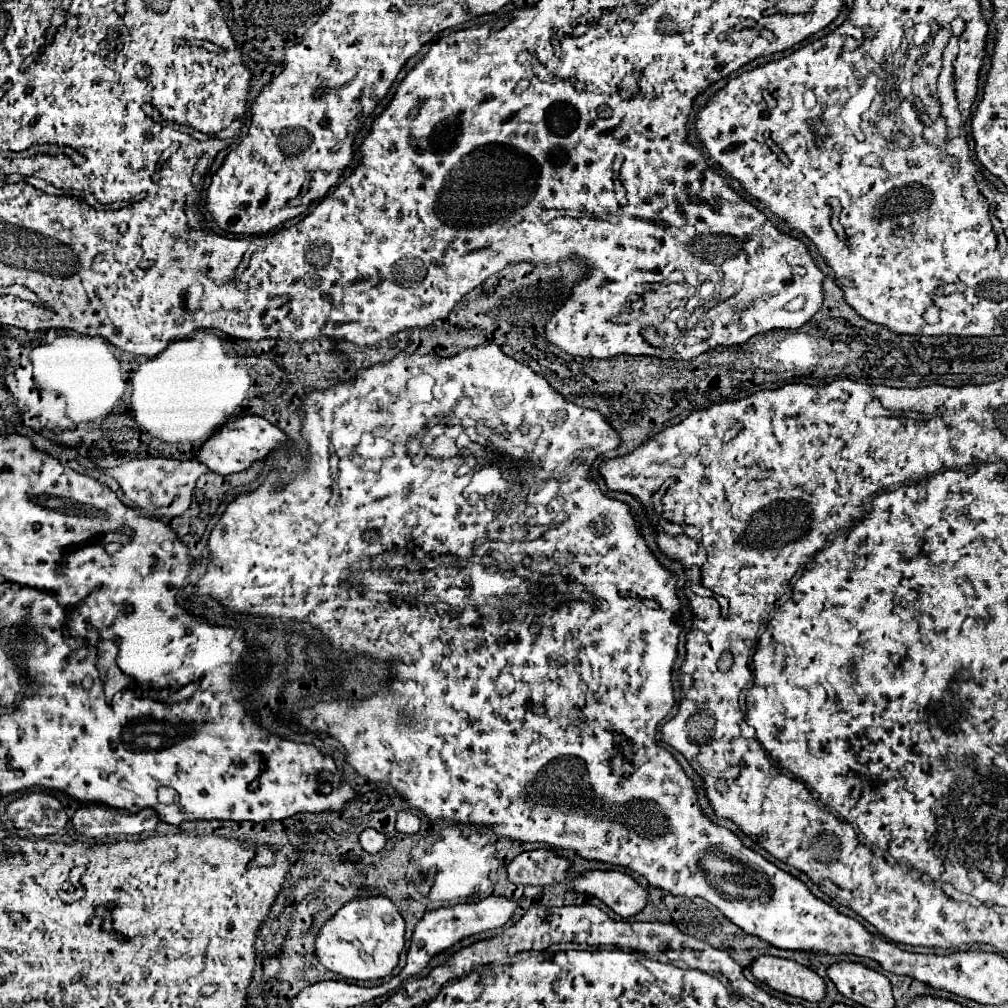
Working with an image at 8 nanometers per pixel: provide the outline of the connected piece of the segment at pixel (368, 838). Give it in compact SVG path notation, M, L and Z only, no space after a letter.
M367 828L361 834L361 844L363 848L369 848L369 852L379 852L383 848L383 842L385 842L385 836L375 829Z

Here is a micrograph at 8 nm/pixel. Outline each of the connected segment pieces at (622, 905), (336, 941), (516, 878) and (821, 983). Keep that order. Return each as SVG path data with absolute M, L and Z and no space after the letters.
M591 870L573 882L577 892L603 900L621 918L631 918L647 906L649 892L629 874L617 870Z
M359 898L345 904L321 928L315 946L317 958L327 970L351 980L379 980L389 976L399 962L405 946L405 922L389 898Z
M529 850L521 852L511 860L507 866L507 876L515 884L525 884L525 898L537 900L541 888L539 886L553 886L567 878L571 868L571 860L565 856L555 854L553 850Z
M759 956L751 964L751 972L759 982L767 984L777 992L807 1002L821 1002L825 998L825 980L817 976L811 968L801 966L793 960Z

